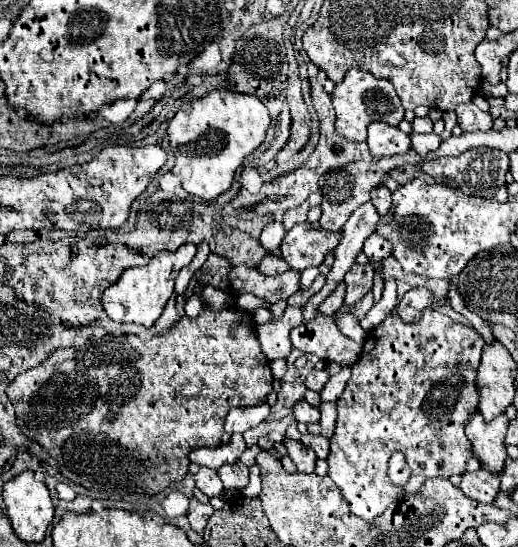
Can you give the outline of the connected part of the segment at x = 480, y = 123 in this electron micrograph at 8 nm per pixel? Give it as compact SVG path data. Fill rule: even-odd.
M463 103L455 107L457 113L457 125L463 131L485 131L493 127L493 119L487 111L481 111L477 105L473 103Z

